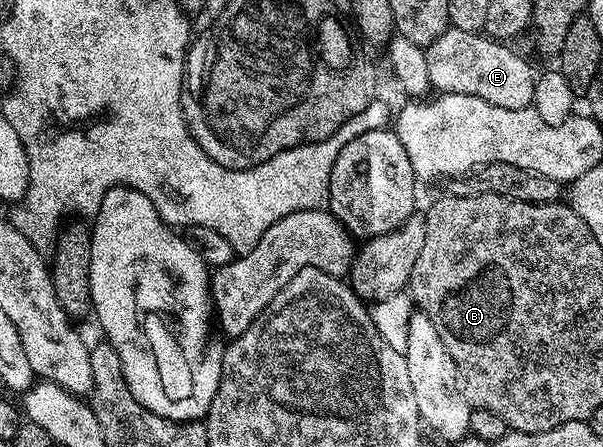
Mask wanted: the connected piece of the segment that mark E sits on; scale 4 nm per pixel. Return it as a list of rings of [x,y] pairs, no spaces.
[[[450,26],[424,49],[430,87],[438,93],[471,94],[483,98],[483,102],[491,102],[491,106],[503,106],[503,110],[528,108],[533,102],[539,72],[509,48],[512,47],[508,43],[491,40],[481,32]]]

